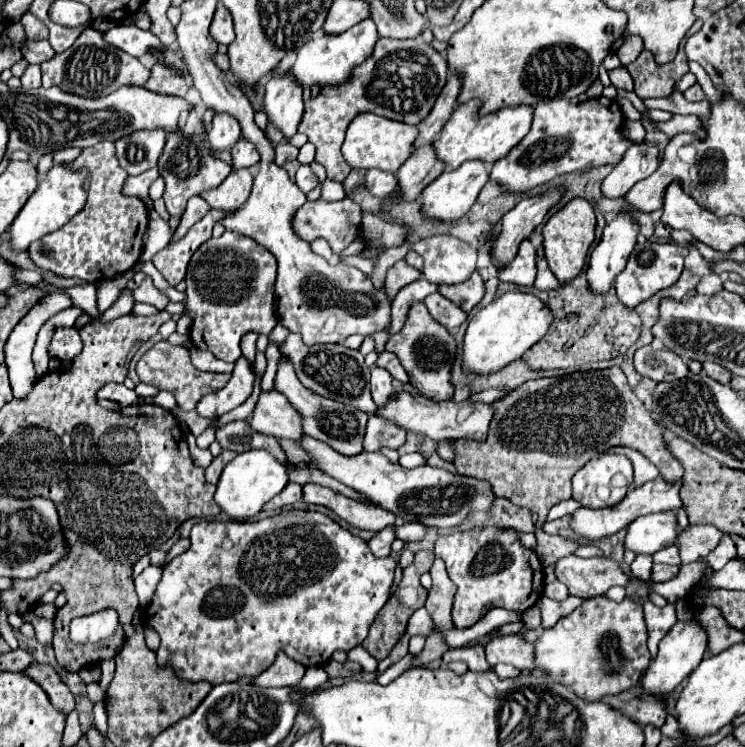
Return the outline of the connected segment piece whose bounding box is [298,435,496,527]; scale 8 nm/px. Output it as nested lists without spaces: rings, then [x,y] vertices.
[[[302,435],[298,445],[312,457],[314,467],[322,469],[324,473],[358,491],[360,495],[366,495],[368,499],[386,507],[398,517],[398,521],[404,523],[420,521],[430,527],[456,527],[472,511],[490,511],[490,507],[496,501],[492,485],[476,477],[450,473],[446,469],[430,465],[404,469],[398,463],[390,463],[382,453],[358,453],[354,457],[344,457],[326,443],[312,439],[308,435]]]

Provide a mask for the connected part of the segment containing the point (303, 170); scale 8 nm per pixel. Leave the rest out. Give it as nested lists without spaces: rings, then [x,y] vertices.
[[[302,165],[296,173],[296,185],[304,191],[304,193],[310,193],[316,185],[318,185],[318,177],[312,173],[312,169],[308,165]]]

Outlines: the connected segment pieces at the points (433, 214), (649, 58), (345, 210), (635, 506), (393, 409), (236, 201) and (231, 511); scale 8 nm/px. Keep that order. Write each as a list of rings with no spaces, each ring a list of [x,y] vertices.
[[[464,163],[464,167],[458,167],[456,171],[444,171],[436,181],[432,181],[424,191],[422,191],[422,215],[428,219],[436,221],[456,221],[464,217],[470,207],[474,205],[480,189],[488,181],[488,167],[484,163]]]
[[[684,43],[672,63],[658,65],[654,55],[642,51],[640,57],[626,67],[634,79],[634,91],[640,99],[648,97],[670,97],[674,85],[682,75],[688,73],[688,59],[684,55]]]
[[[348,197],[342,199],[342,201],[334,201],[334,203],[328,203],[328,201],[322,201],[322,199],[306,201],[306,203],[300,207],[300,211],[296,211],[296,217],[294,217],[296,233],[298,233],[304,241],[310,243],[310,241],[316,239],[316,237],[324,237],[336,255],[340,255],[340,253],[356,239],[360,221],[362,221],[362,209],[360,209],[358,203],[354,203],[354,201],[348,199]]]
[[[658,477],[654,481],[644,483],[642,487],[630,489],[626,493],[626,497],[622,499],[622,503],[618,503],[616,507],[608,507],[608,509],[584,509],[584,507],[580,507],[578,511],[574,511],[570,515],[570,529],[577,535],[590,540],[600,540],[604,539],[604,537],[610,537],[610,535],[618,533],[620,529],[624,529],[628,523],[632,523],[634,519],[638,519],[642,515],[680,509],[682,501],[678,497],[678,491],[680,491],[680,483],[678,485],[670,485],[662,477]]]
[[[398,391],[388,397],[388,401],[376,409],[376,415],[382,419],[388,419],[396,423],[398,427],[404,427],[406,431],[422,433],[436,443],[446,441],[446,439],[474,439],[474,441],[484,441],[488,433],[488,423],[492,419],[492,407],[484,403],[448,403],[448,405],[420,405],[408,391]]]
[[[252,169],[232,171],[224,179],[224,183],[220,183],[220,187],[216,187],[208,193],[200,193],[200,197],[204,197],[210,203],[210,207],[214,207],[218,211],[238,211],[248,201],[252,183],[254,183]]]
[[[262,449],[246,451],[246,453],[240,453],[224,467],[214,493],[214,501],[222,509],[222,513],[226,513],[230,519],[244,521],[260,513],[264,503],[268,503],[274,495],[278,495],[286,483],[288,483],[286,465],[278,463],[268,451],[262,451]]]

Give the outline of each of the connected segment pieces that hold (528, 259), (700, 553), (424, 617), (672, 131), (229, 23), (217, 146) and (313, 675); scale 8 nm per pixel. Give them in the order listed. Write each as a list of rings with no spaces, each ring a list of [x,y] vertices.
[[[522,241],[516,259],[498,271],[500,281],[522,285],[522,287],[532,287],[536,279],[536,249],[532,247],[530,241]]]
[[[688,525],[678,533],[678,549],[680,549],[680,561],[682,565],[704,561],[708,551],[716,547],[724,533],[718,531],[712,525]]]
[[[420,607],[418,611],[412,613],[412,617],[408,619],[408,629],[406,629],[406,635],[428,635],[430,629],[434,627],[428,611],[424,607]]]
[[[674,115],[670,121],[654,123],[662,133],[666,133],[668,137],[674,137],[676,133],[692,133],[698,139],[706,137],[706,131],[702,127],[700,117],[696,115]]]
[[[218,3],[216,7],[216,13],[214,13],[214,19],[212,19],[212,25],[210,25],[210,35],[218,41],[218,43],[232,43],[234,39],[234,25],[232,15],[228,13],[228,9]]]
[[[214,115],[208,129],[208,141],[214,151],[226,151],[240,139],[240,125],[232,115]]]
[[[308,667],[304,679],[296,685],[296,689],[304,689],[304,691],[308,691],[308,689],[320,687],[320,685],[326,683],[326,681],[328,681],[328,675],[326,675],[326,671],[324,671],[322,667]]]

